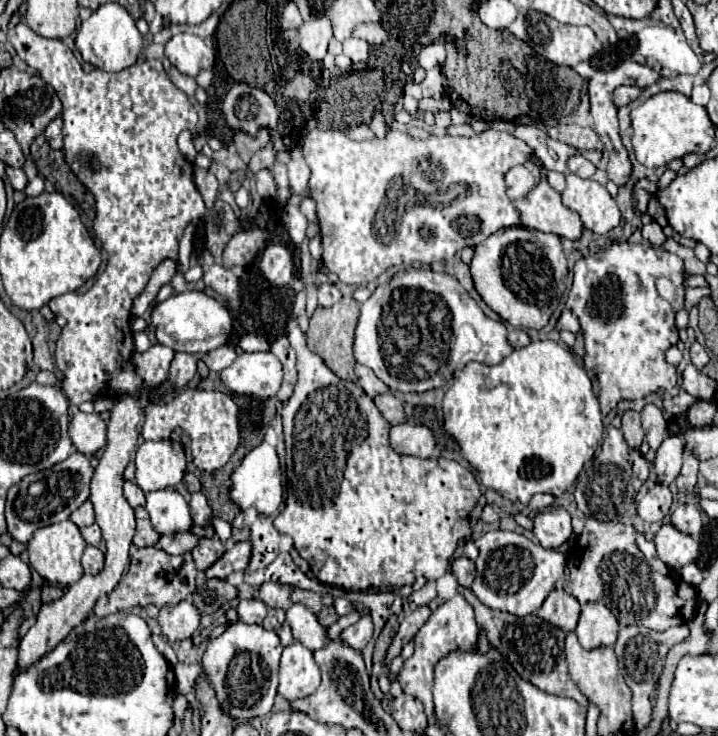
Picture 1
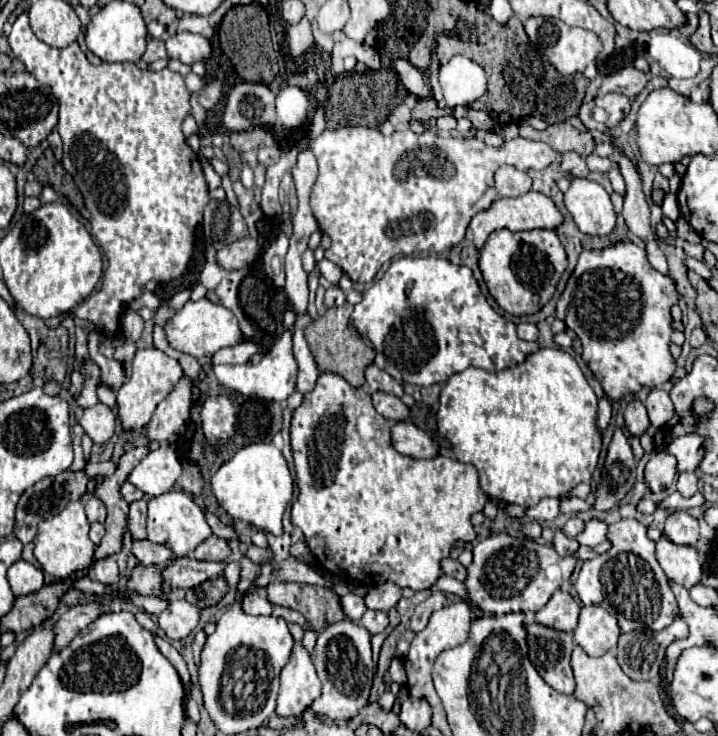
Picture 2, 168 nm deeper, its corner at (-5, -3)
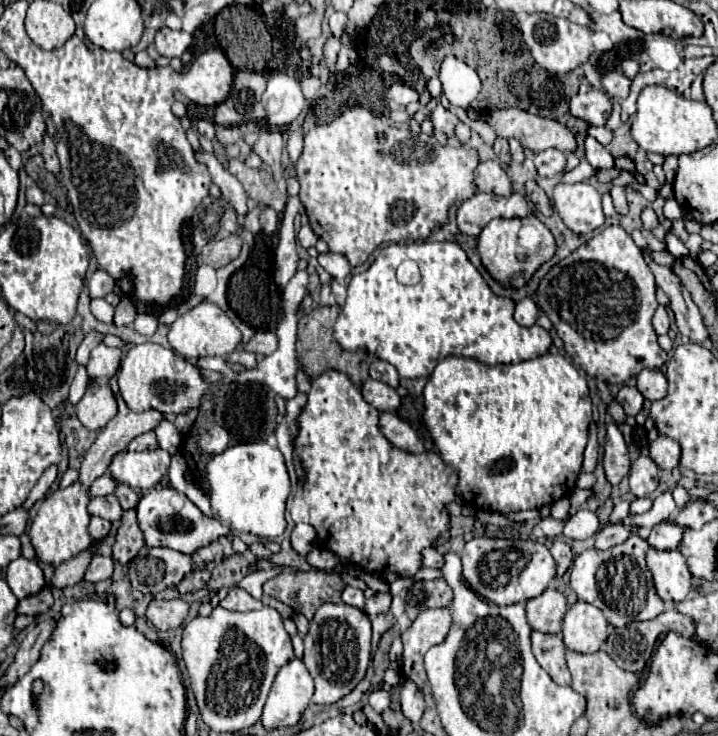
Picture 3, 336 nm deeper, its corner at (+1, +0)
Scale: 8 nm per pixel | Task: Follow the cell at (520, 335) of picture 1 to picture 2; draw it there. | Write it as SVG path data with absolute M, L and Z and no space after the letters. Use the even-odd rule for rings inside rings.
M520 323L518 325L518 337L526 341L536 341L538 339L538 327L534 323Z

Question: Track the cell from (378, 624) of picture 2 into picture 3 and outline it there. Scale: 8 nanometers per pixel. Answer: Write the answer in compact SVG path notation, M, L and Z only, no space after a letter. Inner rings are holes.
M374 594L374 596L370 596L370 598L366 600L364 612L366 612L370 618L374 618L374 616L378 616L378 614L382 614L382 612L388 612L390 600L392 600L390 594Z

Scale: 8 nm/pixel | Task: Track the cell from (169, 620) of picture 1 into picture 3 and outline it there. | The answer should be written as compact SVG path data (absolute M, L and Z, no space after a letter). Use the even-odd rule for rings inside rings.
M182 598L152 600L146 612L146 618L154 624L156 630L162 632L170 628L178 628L186 616L188 616L188 602L184 602Z

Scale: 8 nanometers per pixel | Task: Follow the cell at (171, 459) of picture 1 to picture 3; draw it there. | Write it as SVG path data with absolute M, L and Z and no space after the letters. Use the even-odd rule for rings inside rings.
M156 448L144 452L120 452L114 456L108 472L116 478L116 482L146 492L168 474L168 466L170 454Z

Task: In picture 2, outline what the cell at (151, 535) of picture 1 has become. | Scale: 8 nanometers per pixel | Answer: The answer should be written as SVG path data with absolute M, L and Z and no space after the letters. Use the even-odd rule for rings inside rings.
M146 499L130 503L128 529L134 539L146 539L146 505Z

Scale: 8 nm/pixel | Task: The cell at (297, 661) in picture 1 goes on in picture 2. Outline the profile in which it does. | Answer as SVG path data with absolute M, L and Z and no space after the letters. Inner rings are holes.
M296 643L292 659L280 675L280 691L276 703L278 717L302 715L314 699L320 697L320 681L312 665L310 653Z

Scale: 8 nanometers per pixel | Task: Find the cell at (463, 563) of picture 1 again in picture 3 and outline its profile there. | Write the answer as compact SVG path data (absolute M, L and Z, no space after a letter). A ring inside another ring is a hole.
M426 548L422 552L424 556L424 566L428 568L442 568L444 566L444 556L440 552L436 552L436 548Z

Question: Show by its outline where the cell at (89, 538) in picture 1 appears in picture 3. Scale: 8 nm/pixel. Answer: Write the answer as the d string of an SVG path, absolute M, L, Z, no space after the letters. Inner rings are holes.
M92 518L88 530L90 530L90 536L92 536L94 540L100 540L100 538L104 538L104 536L110 532L110 526L112 526L112 524L110 524L108 520L104 520L104 518Z

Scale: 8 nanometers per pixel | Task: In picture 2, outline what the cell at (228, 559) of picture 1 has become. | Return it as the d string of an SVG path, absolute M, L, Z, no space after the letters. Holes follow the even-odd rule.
M176 557L162 569L162 591L170 593L172 589L190 589L208 581L210 577L222 575L224 563L198 561L194 557Z

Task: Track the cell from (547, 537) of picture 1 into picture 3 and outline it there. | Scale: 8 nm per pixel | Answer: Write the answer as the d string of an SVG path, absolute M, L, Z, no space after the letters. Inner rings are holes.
M556 540L556 542L552 544L550 552L552 552L554 560L558 562L558 578L560 578L560 576L568 570L568 566L572 564L572 552L570 552L570 546L568 546L566 542L562 542L562 540Z

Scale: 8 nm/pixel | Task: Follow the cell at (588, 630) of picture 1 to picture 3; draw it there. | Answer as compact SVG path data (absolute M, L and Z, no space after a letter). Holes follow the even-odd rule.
M578 600L568 608L564 616L562 636L566 648L582 654L592 654L600 650L608 638L608 620L600 608Z

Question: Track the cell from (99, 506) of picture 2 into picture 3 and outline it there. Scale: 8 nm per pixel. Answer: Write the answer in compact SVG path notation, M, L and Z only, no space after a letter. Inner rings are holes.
M114 494L102 496L102 498L92 498L88 504L88 512L92 516L100 516L100 518L110 520L110 522L120 520L120 516L122 516L122 508L120 508L118 498Z

